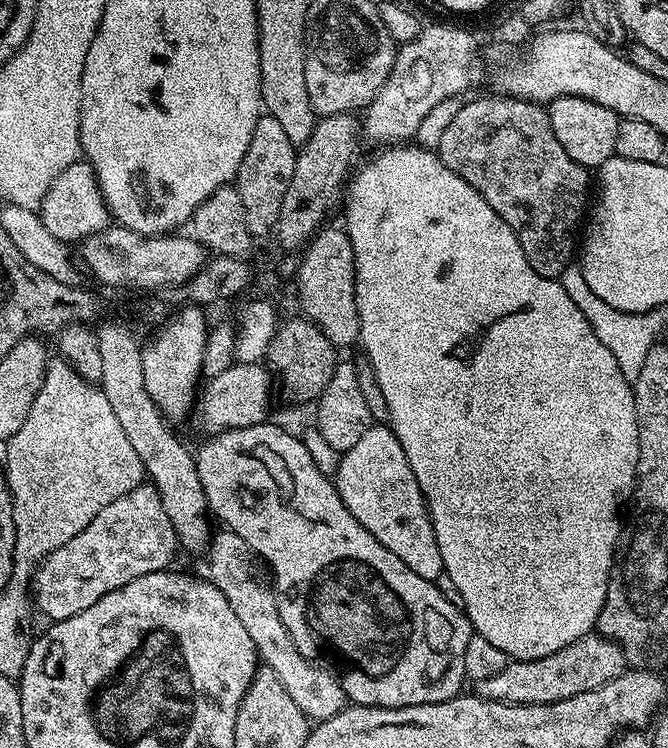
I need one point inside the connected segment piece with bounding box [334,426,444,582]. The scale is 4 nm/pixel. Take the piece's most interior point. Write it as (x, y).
(373, 478)

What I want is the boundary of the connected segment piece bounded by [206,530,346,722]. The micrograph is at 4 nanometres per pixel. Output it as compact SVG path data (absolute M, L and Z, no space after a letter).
M217 531L206 549L207 556L207 579L211 580L214 586L218 586L222 594L226 594L226 602L230 602L234 614L238 614L242 622L242 627L250 633L263 667L278 674L278 682L286 686L286 694L294 698L298 710L302 710L302 714L312 722L329 720L344 711L346 697L339 679L327 667L306 659L298 650L298 646L294 646L286 626L282 626L275 591L271 587L263 588L252 573L253 557L246 542L242 542L242 538L238 538L238 534L233 532Z

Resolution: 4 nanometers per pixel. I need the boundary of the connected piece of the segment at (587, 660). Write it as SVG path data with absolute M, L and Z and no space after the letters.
M589 634L578 638L578 642L570 642L570 646L562 646L562 650L554 654L546 654L546 658L512 660L506 670L494 674L494 678L475 681L474 692L484 700L503 704L546 706L554 702L566 702L566 698L574 698L574 694L598 690L625 670L624 655L618 645L599 634Z

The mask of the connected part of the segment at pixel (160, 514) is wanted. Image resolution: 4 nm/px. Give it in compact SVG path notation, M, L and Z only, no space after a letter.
M151 482L139 484L134 490L114 498L110 506L98 510L86 526L66 546L58 546L46 559L40 561L30 581L30 596L34 608L49 621L74 618L98 598L142 578L146 574L163 572L178 553L176 531L162 504L162 498Z

